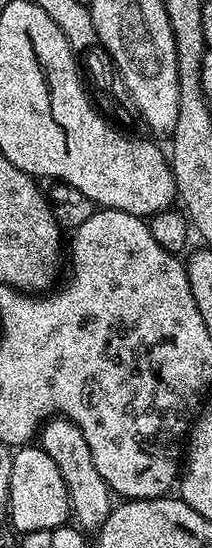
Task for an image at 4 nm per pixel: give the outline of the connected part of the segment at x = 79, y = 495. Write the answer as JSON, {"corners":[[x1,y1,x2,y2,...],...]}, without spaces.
{"corners":[[49,418,40,428,38,445,46,452,46,456,50,456,50,460,54,460,54,464,58,464,58,472,62,472,70,514,75,525,85,532,99,530,101,524,110,516,114,498,106,480,102,480,98,468,94,465,94,456,90,452,90,444,86,444,86,436,82,436,82,428,78,428,78,424,68,418]]}

